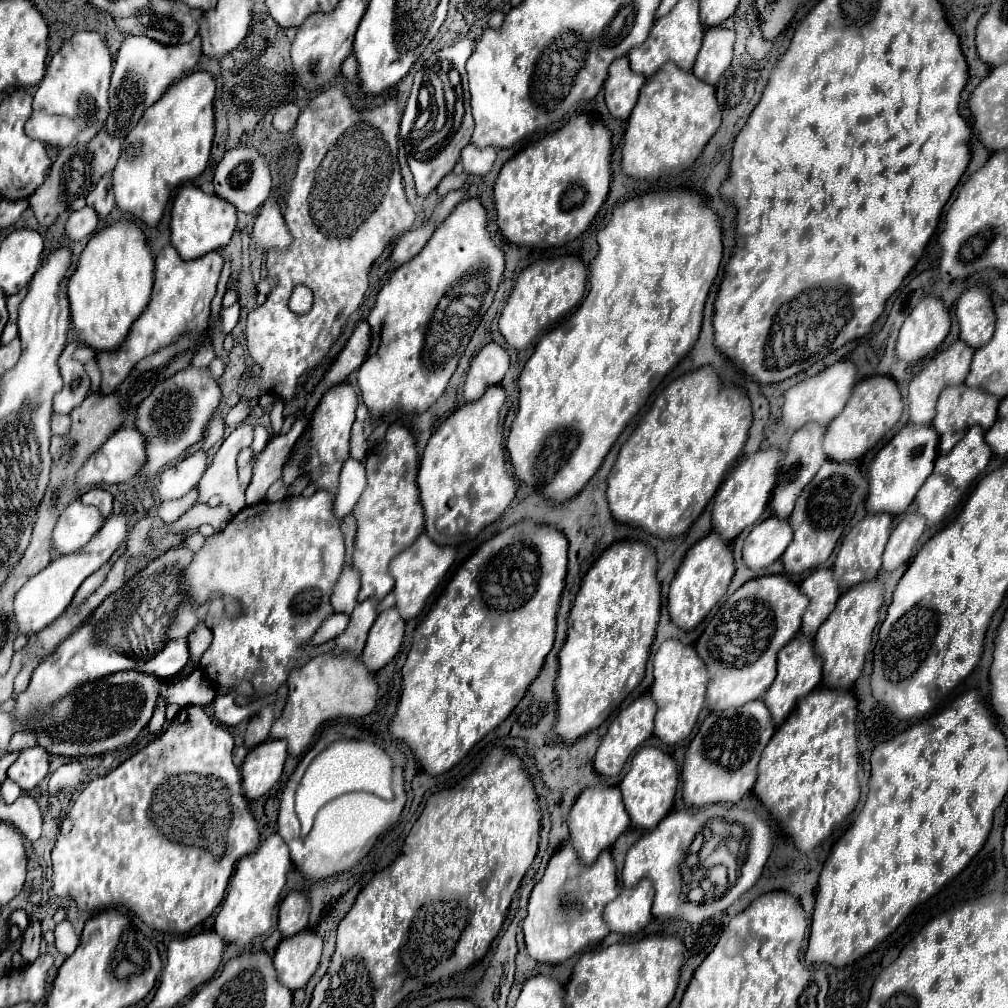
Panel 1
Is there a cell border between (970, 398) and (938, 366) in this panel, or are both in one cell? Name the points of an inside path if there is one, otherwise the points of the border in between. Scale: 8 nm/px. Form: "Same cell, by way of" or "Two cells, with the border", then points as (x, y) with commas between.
Two cells, with the border (932, 424), (933, 419), (936, 415), (936, 404), (939, 395), (941, 394), (941, 391), (945, 387), (948, 387), (949, 385), (964, 384)

